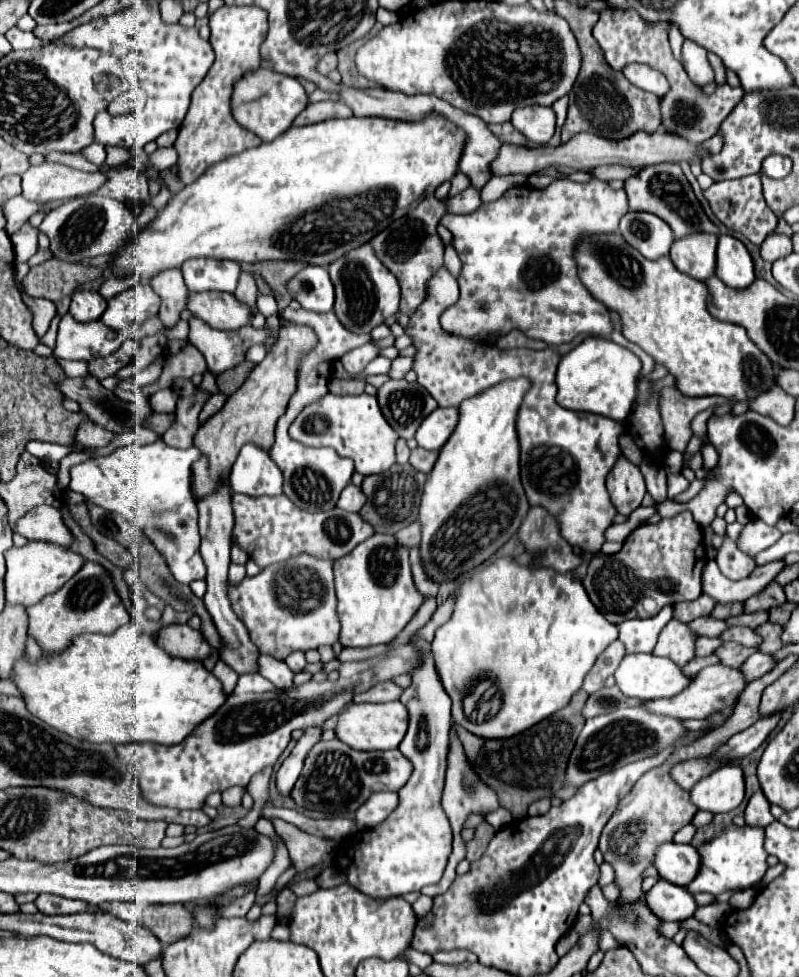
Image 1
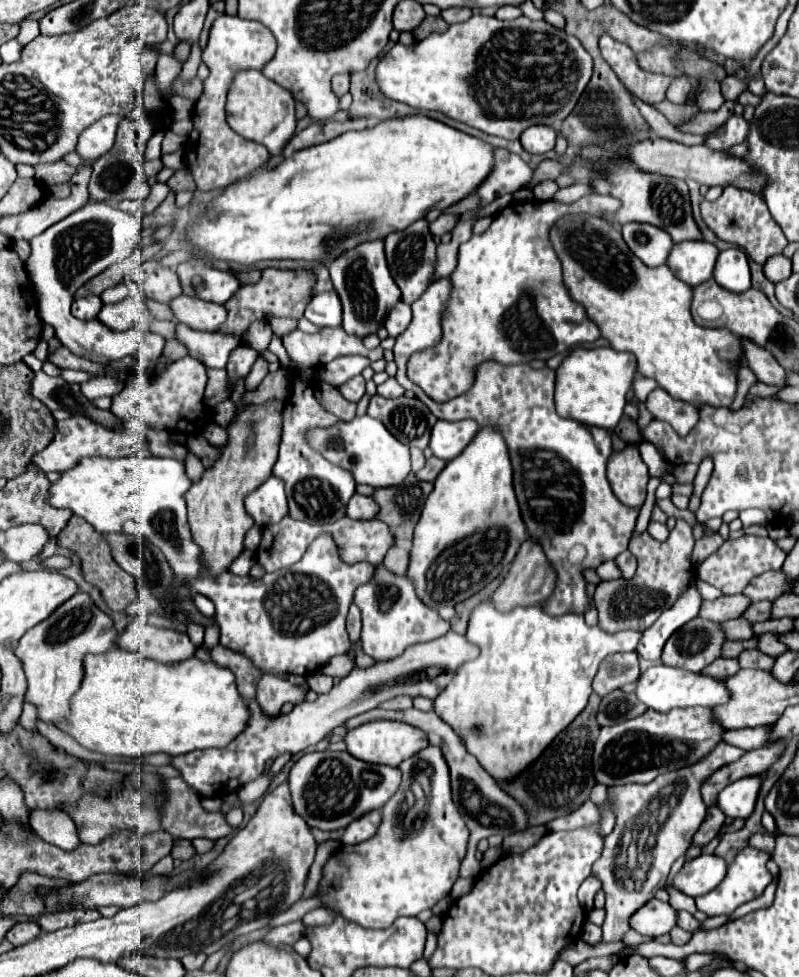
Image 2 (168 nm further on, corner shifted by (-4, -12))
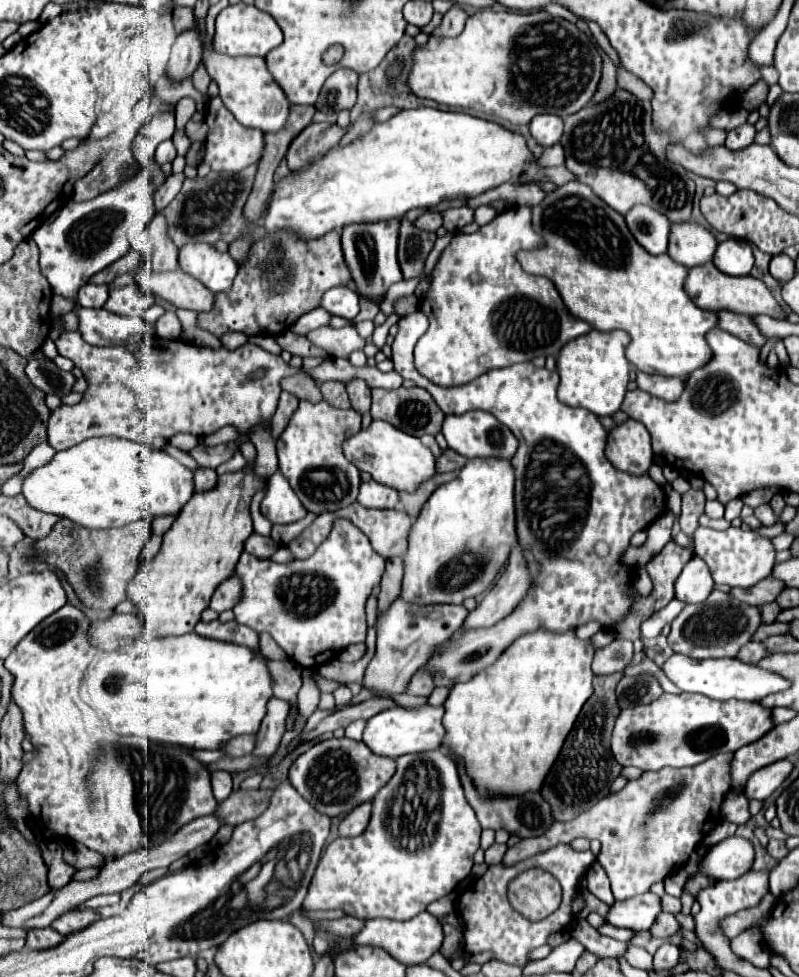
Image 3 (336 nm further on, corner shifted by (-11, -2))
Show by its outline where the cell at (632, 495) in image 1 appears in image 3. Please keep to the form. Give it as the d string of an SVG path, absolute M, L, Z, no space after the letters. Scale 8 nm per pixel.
M628 418L608 434L606 458L622 472L646 474L652 466L650 434L642 422Z

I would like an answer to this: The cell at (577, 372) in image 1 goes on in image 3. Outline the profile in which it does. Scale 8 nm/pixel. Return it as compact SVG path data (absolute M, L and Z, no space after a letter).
M590 330L588 334L570 340L558 354L556 370L560 374L558 398L568 406L580 406L596 416L612 416L620 410L620 404L626 394L630 362L624 354L630 336L624 330L598 332Z

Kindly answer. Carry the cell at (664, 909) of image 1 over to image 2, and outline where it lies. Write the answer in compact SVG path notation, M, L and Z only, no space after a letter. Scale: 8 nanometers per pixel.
M649 900L635 916L631 918L631 928L643 936L661 936L669 934L677 926L677 910L669 902Z

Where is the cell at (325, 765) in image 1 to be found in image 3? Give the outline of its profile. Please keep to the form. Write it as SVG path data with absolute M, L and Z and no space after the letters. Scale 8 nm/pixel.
M330 738L314 744L300 754L290 766L290 784L318 812L326 816L342 816L356 806L370 802L374 794L394 776L396 760L374 754L364 742L348 738Z

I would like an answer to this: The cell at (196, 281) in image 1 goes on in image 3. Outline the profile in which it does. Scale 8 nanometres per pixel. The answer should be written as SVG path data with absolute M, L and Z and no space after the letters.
M212 244L182 246L178 266L214 294L228 290L238 272L238 262L234 262L228 252L218 252Z

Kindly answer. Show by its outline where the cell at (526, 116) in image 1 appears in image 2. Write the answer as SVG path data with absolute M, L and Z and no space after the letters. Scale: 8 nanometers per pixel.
M529 126L521 134L521 144L529 154L547 154L555 148L555 128Z

